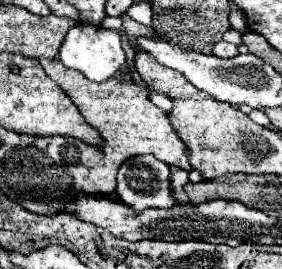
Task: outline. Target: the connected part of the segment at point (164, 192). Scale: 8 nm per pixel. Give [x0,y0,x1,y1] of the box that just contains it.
[116,154,176,210]

